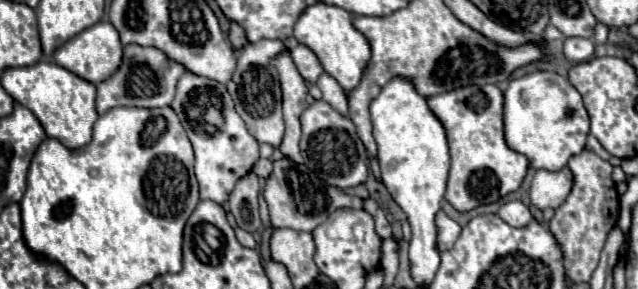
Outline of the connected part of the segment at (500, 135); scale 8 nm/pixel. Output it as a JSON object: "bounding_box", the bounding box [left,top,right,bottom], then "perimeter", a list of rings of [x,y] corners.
{"bounding_box":[428,85,528,213],"perimeter":[[[496,85],[460,87],[428,99],[430,111],[444,125],[452,167],[444,199],[460,213],[480,205],[496,203],[516,191],[528,171],[528,159],[506,145],[504,139],[504,95]]]}

